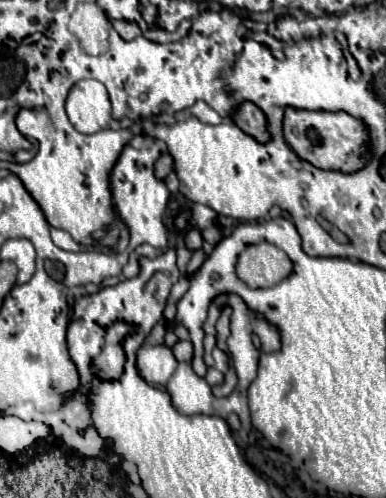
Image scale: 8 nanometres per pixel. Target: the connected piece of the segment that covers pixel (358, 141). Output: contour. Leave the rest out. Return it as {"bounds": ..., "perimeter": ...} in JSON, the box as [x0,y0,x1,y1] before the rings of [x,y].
{"bounds":[283,107,369,173],"perimeter":[[[285,107],[283,117],[283,135],[287,145],[305,161],[319,169],[333,169],[343,173],[353,173],[361,169],[369,157],[369,147],[365,143],[367,129],[365,125],[351,117],[349,113],[337,111],[307,111],[307,109],[295,109]]]}

